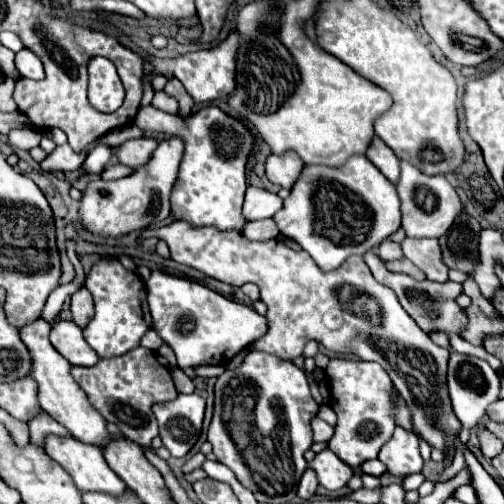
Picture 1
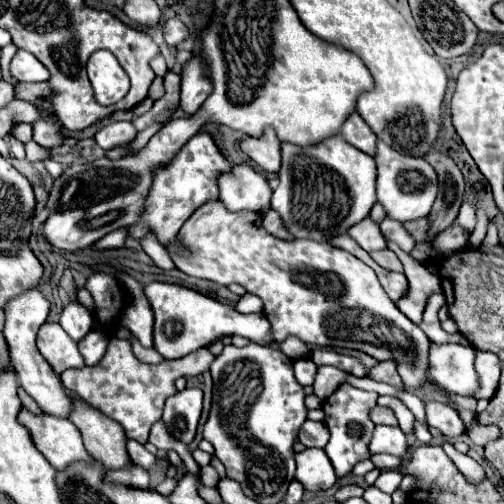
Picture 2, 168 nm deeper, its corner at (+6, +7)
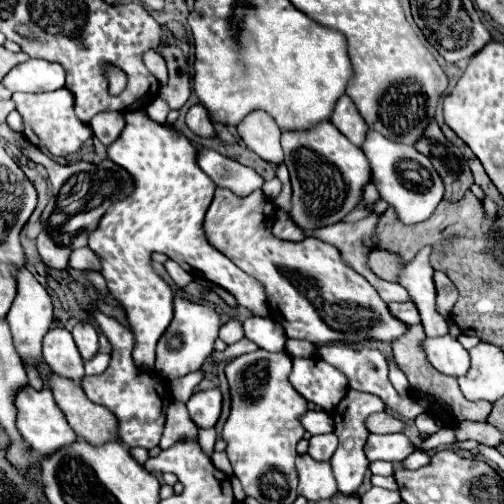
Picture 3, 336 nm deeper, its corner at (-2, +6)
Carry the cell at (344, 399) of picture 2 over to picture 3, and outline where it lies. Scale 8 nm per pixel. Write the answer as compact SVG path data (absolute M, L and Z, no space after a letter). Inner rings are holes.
M350 389L348 395L332 411L332 419L334 419L334 425L336 425L334 433L340 439L340 445L338 445L338 451L334 453L330 463L332 463L334 479L338 483L338 491L344 493L344 495L358 495L358 487L362 485L364 473L370 465L370 461L364 455L364 445L366 445L366 439L370 435L366 425L364 425L364 419L372 413L378 413L378 411L384 411L384 403L380 401L380 397L374 397L370 393L360 393L360 391L354 391L354 389Z

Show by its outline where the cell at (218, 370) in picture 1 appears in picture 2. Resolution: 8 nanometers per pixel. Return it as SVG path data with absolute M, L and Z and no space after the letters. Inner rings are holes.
M114 338L110 340L104 358L96 366L84 366L80 370L68 368L62 372L62 382L70 390L70 394L82 398L92 408L120 422L128 438L146 444L152 424L158 422L162 416L164 400L178 392L174 380L180 376L202 374L210 368L212 362L214 362L214 354L208 348L200 348L198 352L192 352L180 360L168 360L156 366L144 364L134 356L130 340Z

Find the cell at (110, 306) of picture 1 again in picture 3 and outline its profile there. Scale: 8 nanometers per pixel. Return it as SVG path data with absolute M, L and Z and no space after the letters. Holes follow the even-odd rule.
M98 353L90 361L86 361L86 375L100 375L100 373L104 373L108 363L110 363L110 355Z

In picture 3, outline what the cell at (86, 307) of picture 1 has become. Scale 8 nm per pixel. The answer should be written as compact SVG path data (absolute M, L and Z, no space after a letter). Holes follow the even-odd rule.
M78 321L76 327L72 329L72 335L84 361L92 359L98 353L98 331L94 329L94 325Z

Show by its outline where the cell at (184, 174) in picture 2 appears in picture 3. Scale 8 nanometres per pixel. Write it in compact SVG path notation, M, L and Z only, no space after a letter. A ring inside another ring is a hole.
M180 137L178 141L150 141L150 149L116 149L116 141L108 147L108 159L126 169L134 179L134 191L120 199L118 203L112 203L110 209L104 213L104 217L98 223L98 229L94 229L88 235L88 247L94 251L94 255L100 261L100 273L106 279L110 295L124 307L126 319L130 323L130 329L134 333L134 353L132 359L136 361L138 369L144 369L148 373L154 371L154 349L166 327L170 325L174 317L174 291L170 285L152 269L152 253L164 253L172 261L180 263L182 269L186 269L196 279L210 279L212 283L220 285L222 289L230 291L238 305L252 311L256 317L268 317L268 297L264 293L264 287L244 271L240 271L226 255L222 255L216 247L212 247L204 235L204 215L212 203L216 185L212 179L202 173L202 169L196 163L196 149L186 139Z

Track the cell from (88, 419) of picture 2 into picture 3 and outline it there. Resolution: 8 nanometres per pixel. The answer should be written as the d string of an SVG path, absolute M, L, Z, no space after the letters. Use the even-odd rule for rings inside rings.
M48 373L46 377L50 391L54 393L56 405L66 413L66 421L76 431L78 437L92 445L102 445L106 441L116 441L116 417L102 405L92 403L82 391L80 383L68 381L66 377L56 377Z

